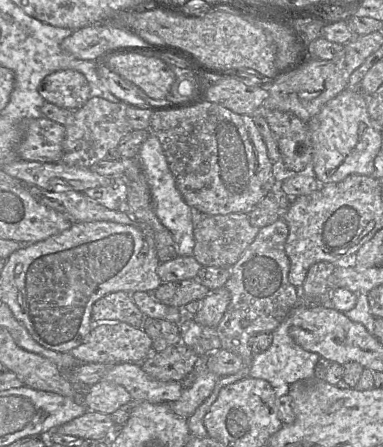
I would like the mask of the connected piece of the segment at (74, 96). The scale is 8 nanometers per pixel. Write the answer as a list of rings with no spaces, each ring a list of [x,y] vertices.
[[[72,69],[47,75],[39,84],[38,91],[45,102],[72,111],[82,107],[91,98],[86,77]]]

